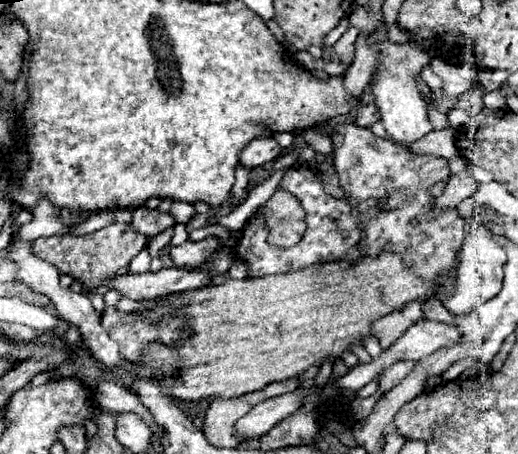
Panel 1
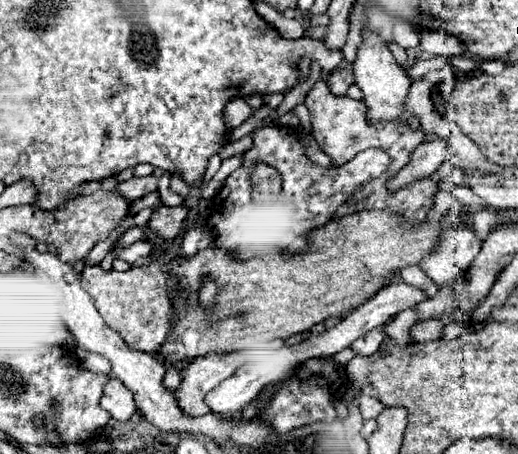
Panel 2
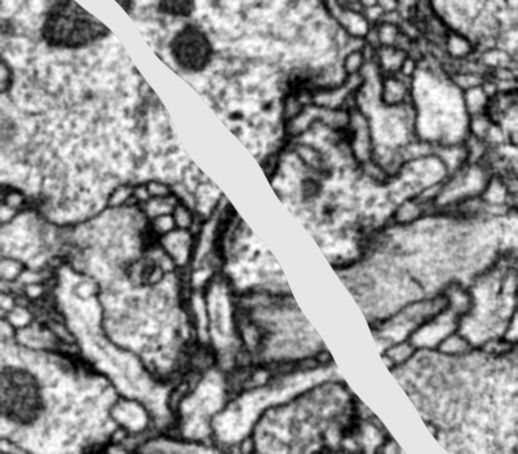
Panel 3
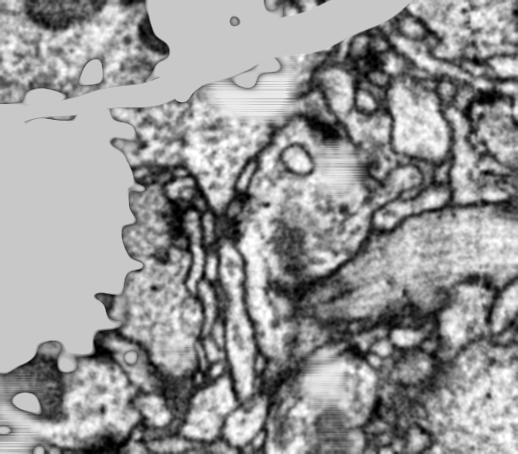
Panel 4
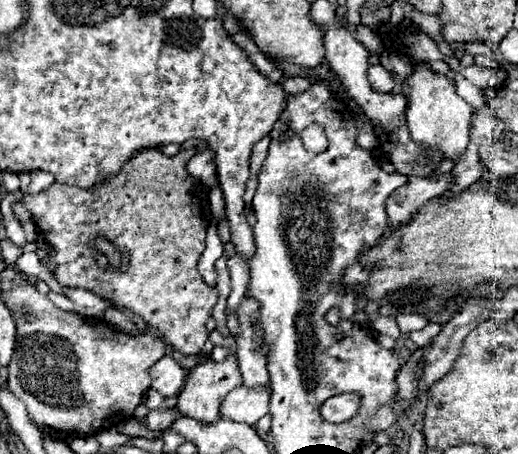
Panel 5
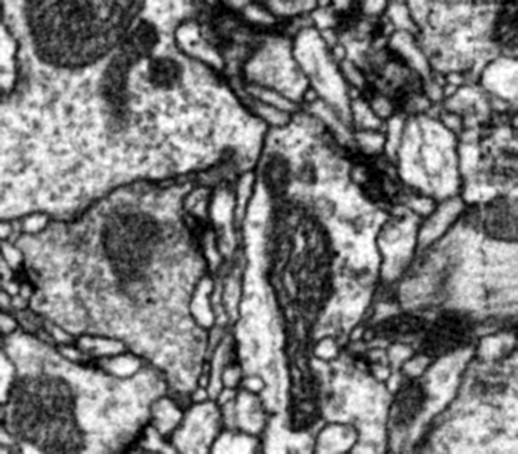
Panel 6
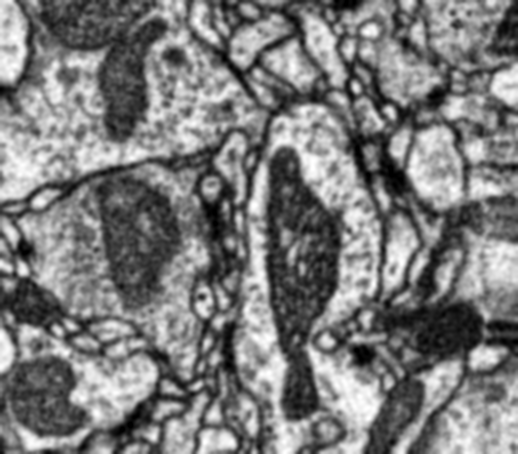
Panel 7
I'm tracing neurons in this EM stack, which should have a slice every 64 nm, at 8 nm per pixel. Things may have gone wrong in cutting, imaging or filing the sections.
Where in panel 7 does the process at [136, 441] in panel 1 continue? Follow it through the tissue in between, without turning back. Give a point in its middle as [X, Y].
[164, 408]

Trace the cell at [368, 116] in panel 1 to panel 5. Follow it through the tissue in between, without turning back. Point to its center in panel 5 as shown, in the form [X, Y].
[382, 81]

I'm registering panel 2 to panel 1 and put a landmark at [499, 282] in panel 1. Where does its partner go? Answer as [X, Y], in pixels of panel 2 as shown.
[476, 242]

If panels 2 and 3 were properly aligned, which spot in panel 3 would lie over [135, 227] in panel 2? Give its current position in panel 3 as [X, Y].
[147, 245]

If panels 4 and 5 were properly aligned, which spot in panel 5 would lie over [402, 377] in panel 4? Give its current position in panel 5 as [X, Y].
[411, 358]

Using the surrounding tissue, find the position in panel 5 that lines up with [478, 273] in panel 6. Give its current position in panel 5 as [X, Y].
[488, 242]

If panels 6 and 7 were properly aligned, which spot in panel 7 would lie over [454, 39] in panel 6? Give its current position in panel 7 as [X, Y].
[465, 39]

